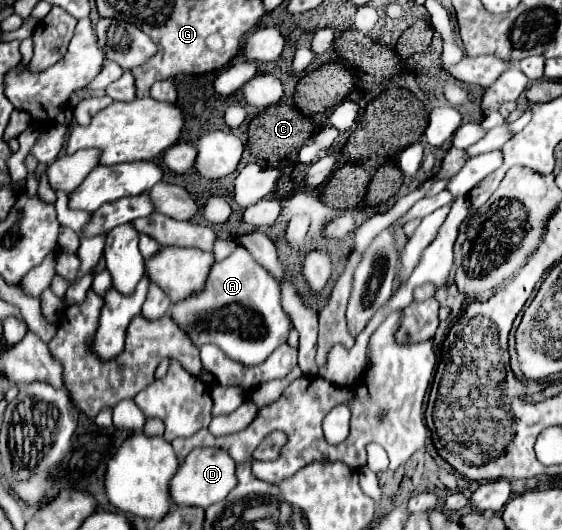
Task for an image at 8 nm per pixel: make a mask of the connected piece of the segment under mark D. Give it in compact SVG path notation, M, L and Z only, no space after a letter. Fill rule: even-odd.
M194 449L180 465L178 473L174 475L172 483L170 483L170 493L172 493L172 501L178 507L202 507L208 509L210 505L222 501L234 487L236 487L236 463L232 461L232 457L228 457L228 453L224 453L224 449Z

